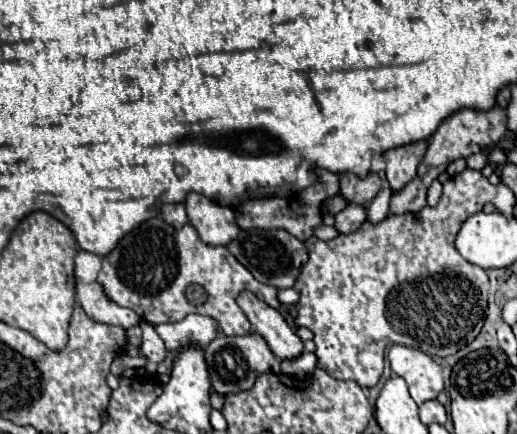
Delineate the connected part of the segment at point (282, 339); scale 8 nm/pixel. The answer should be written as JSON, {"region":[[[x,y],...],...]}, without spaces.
{"region":[[[243,292],[237,302],[247,314],[253,332],[265,340],[269,350],[279,360],[291,360],[293,356],[299,356],[303,352],[303,340],[289,328],[289,324],[275,308],[267,306],[251,292]]]}

